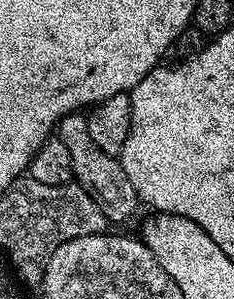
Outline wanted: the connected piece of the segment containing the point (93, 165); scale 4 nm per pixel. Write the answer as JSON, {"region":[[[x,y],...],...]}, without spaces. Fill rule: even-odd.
{"region":[[[75,113],[65,115],[56,125],[56,135],[68,145],[68,157],[72,157],[74,179],[78,186],[84,188],[100,205],[104,217],[111,224],[126,223],[140,208],[140,200],[132,181],[128,181],[128,173],[124,173],[121,158],[104,153],[96,141],[92,141],[92,133],[88,133],[86,115]]]}

